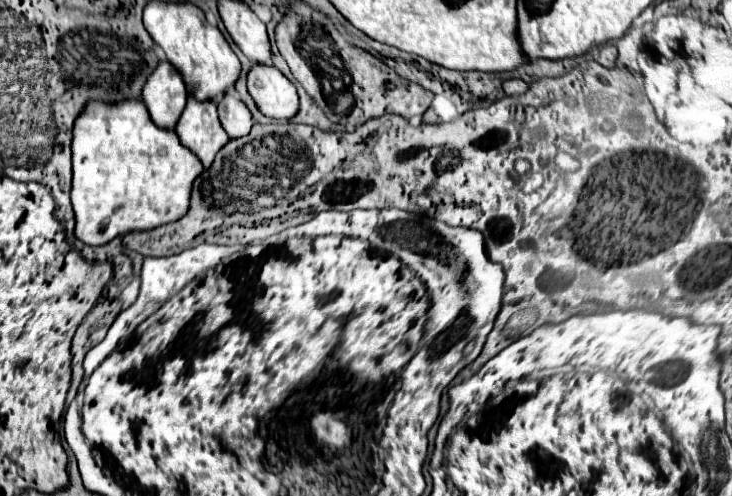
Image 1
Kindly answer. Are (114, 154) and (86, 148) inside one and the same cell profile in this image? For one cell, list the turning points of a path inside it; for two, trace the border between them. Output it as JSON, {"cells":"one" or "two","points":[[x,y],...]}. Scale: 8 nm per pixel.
{"cells":"one","points":[[106,144],[99,136]]}

